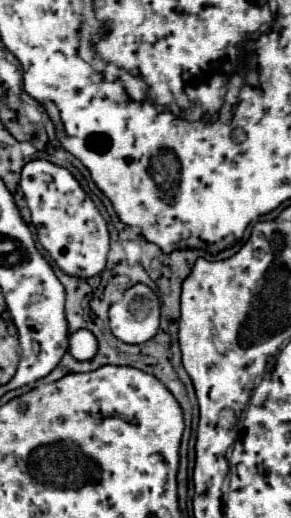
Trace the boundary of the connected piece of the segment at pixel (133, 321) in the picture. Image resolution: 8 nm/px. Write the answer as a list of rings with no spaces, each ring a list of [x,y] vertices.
[[[134,285],[130,287],[124,297],[110,307],[110,329],[114,337],[118,337],[124,343],[144,343],[152,339],[158,333],[158,323],[160,323],[160,301],[156,293],[148,285]]]

